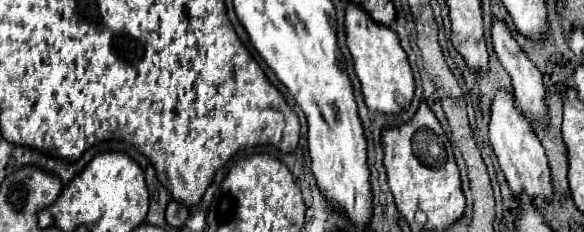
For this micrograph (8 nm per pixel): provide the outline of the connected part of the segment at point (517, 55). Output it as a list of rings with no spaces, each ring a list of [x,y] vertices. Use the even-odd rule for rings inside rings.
[[[494,16],[492,22],[492,46],[494,52],[498,54],[500,64],[508,70],[508,74],[512,76],[512,84],[514,84],[514,96],[516,96],[516,106],[520,108],[520,112],[532,122],[532,120],[544,120],[544,86],[542,86],[542,74],[540,70],[530,62],[530,58],[524,54],[524,50],[518,46],[518,42],[514,40],[514,36],[510,34],[506,22],[498,16]]]

